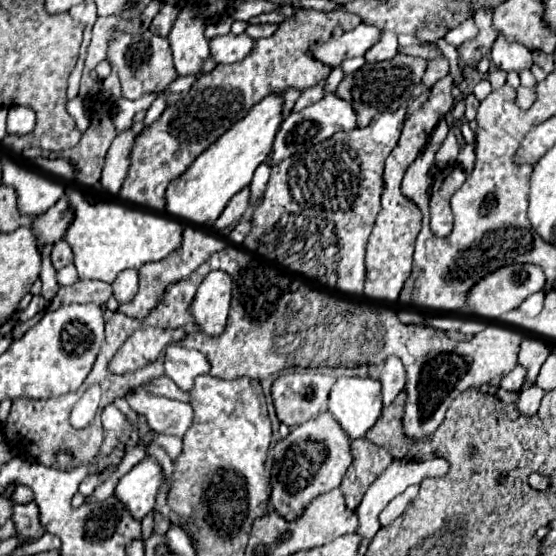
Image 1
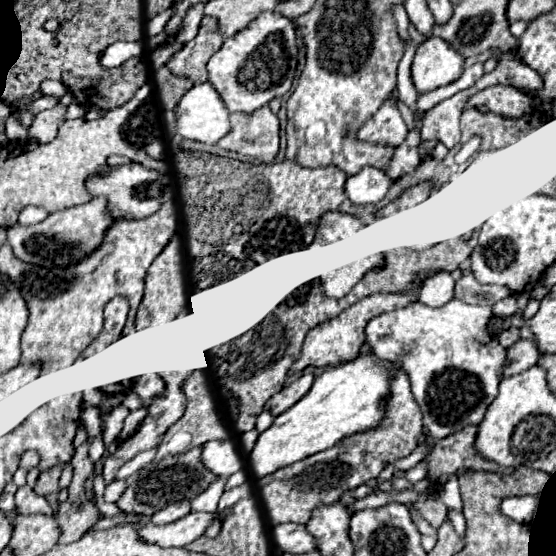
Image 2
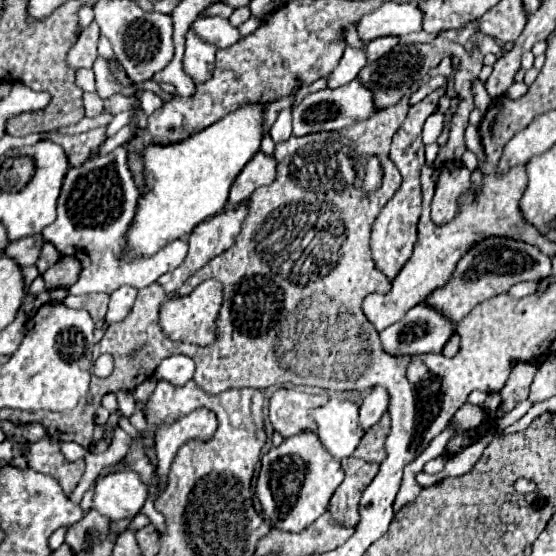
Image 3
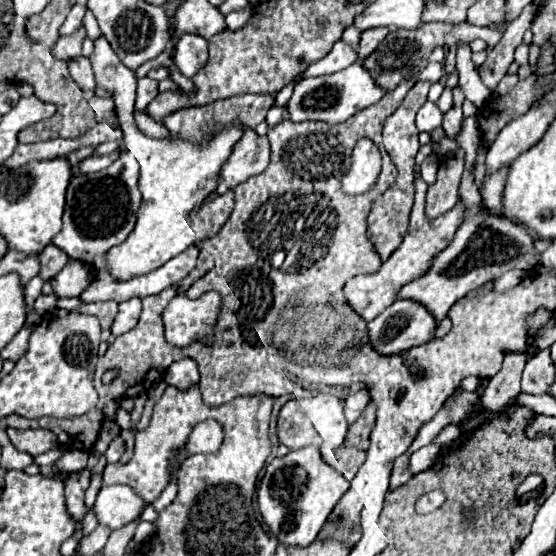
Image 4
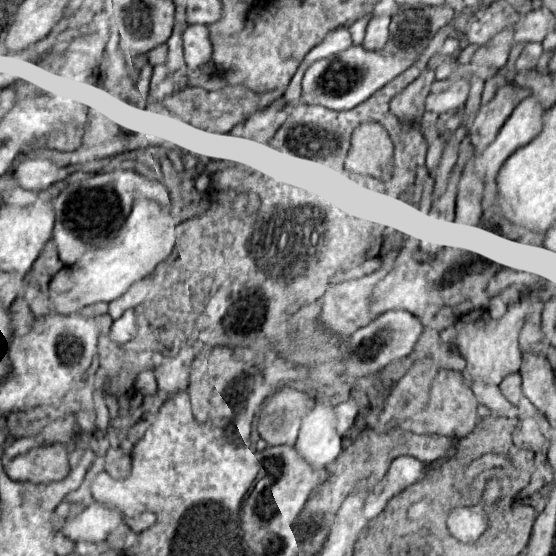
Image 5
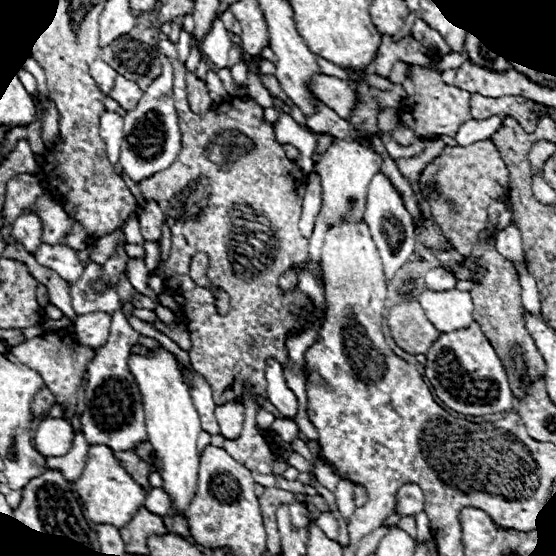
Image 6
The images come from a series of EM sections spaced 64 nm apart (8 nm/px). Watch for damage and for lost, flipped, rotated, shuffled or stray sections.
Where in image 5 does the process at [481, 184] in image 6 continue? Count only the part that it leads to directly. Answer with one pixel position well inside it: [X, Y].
[451, 410]

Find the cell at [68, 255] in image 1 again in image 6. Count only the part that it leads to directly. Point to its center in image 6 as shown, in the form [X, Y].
[140, 472]

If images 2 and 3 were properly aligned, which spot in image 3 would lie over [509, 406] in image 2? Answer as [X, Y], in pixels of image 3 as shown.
[43, 196]

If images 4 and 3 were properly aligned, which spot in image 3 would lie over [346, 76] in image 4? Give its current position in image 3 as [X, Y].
[353, 86]

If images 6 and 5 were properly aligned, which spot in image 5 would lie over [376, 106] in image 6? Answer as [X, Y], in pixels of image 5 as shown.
[467, 289]

